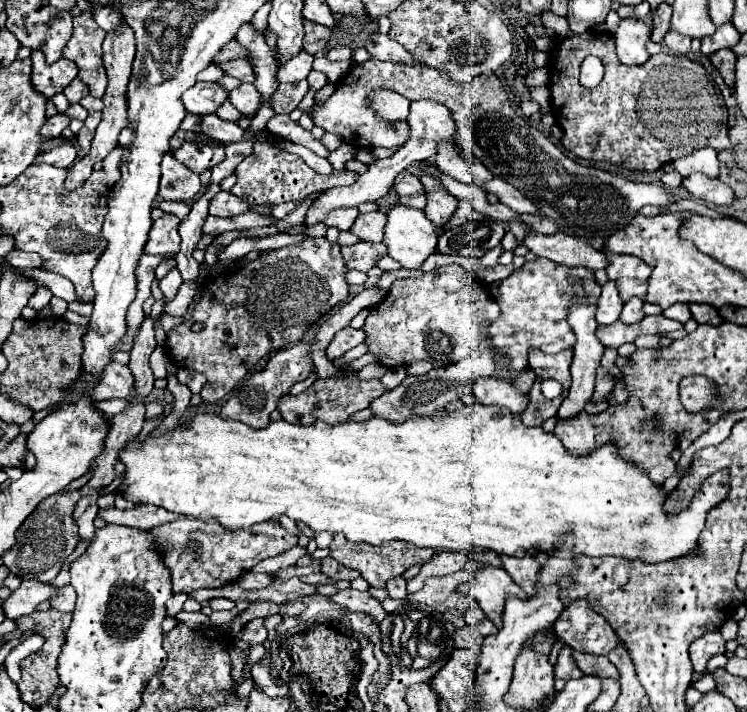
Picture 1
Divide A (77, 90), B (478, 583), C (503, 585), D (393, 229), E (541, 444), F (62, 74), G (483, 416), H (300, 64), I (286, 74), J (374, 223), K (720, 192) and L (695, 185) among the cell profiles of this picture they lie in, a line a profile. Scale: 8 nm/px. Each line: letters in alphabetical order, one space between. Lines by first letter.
A
B C
D
E G
F
H I
J
K L

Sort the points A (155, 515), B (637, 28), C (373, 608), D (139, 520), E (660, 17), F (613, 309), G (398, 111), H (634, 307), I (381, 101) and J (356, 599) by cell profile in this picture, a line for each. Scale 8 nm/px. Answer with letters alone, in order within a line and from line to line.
A D
B
C J
E
F
G I
H

